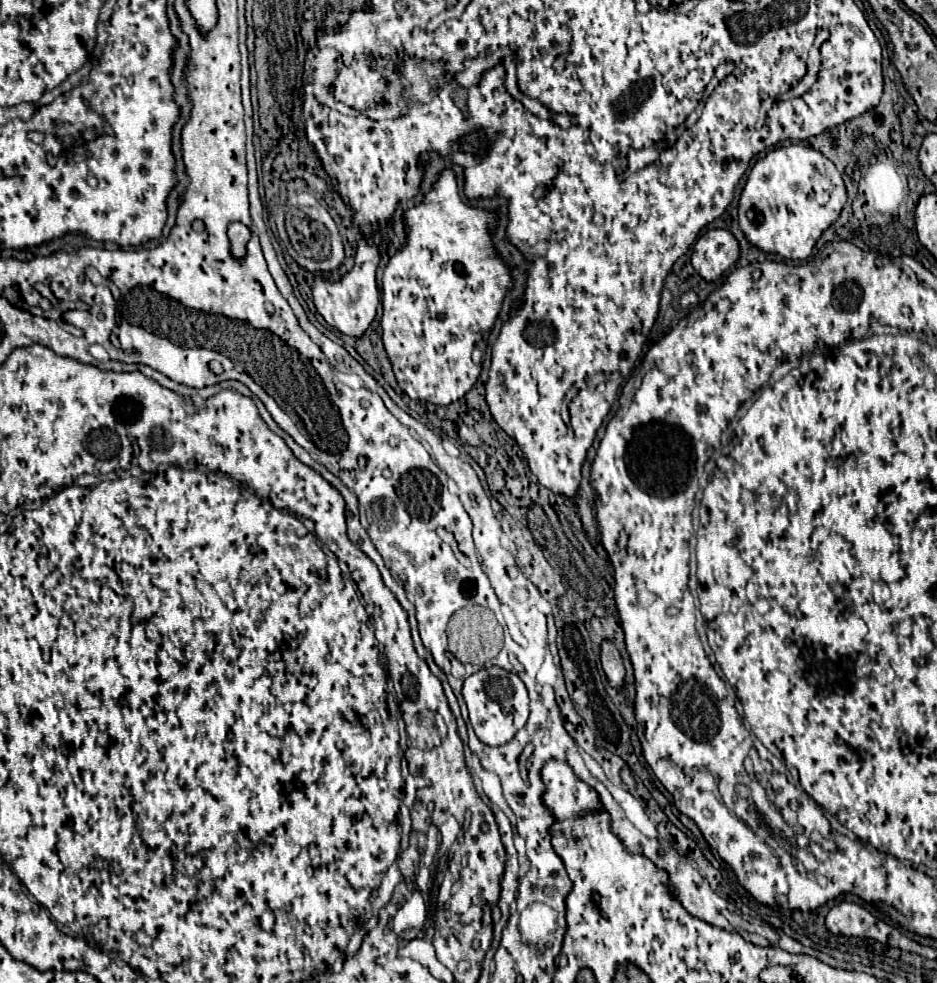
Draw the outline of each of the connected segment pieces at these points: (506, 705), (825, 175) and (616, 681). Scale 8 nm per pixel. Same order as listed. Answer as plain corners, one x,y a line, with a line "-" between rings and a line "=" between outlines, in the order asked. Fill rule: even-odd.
501,667
481,669
469,675
463,683
463,699
467,703
475,735
479,737
479,741
491,747
509,743
529,717
529,697
523,681
515,673
505,671
=
803,145
779,147
753,165
739,199
739,227
747,241
765,253
807,259
815,241
837,221
845,203
845,183
827,157
=
605,639
601,643
601,665
603,665
603,671
609,679
609,683
613,687
621,687
623,677
625,677
625,667
623,667
619,651
615,649
615,645
609,639

